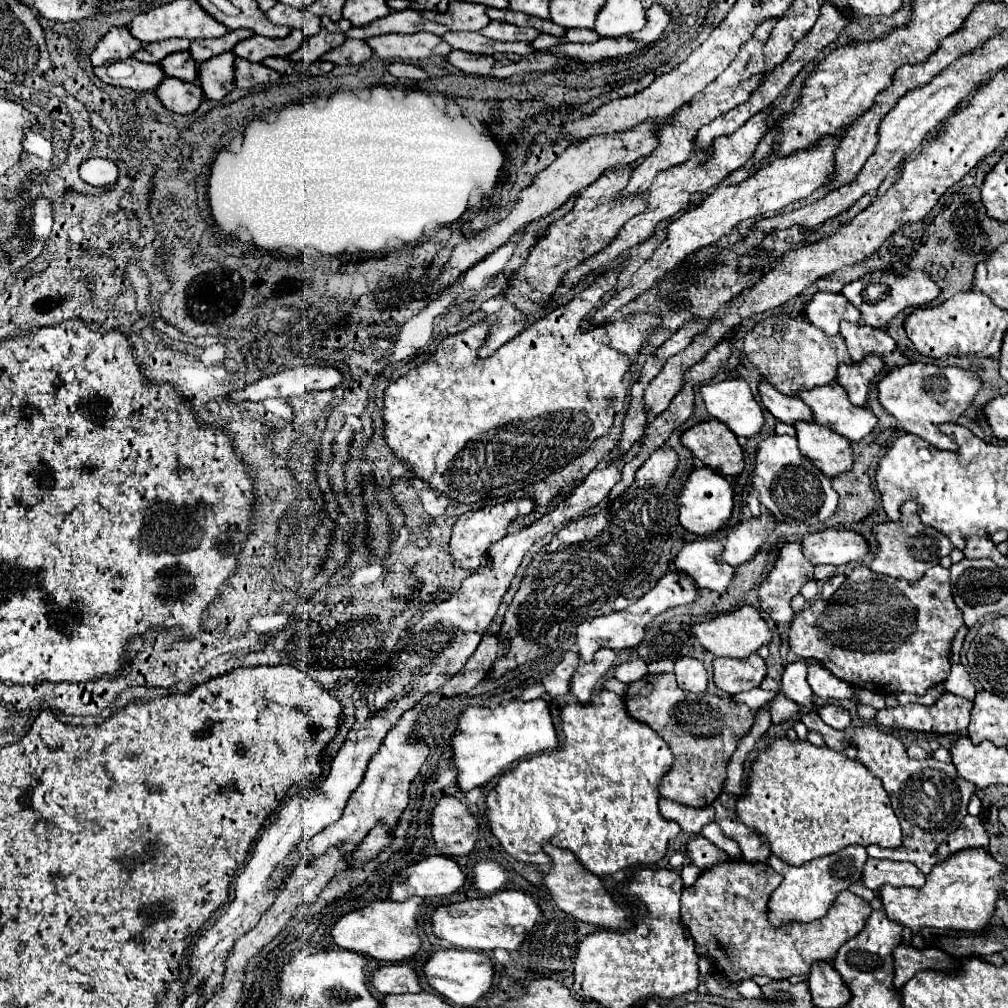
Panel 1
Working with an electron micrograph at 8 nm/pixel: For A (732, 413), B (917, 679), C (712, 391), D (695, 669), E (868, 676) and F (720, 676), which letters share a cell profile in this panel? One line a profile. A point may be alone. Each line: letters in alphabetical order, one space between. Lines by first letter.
A C
B E
D
F

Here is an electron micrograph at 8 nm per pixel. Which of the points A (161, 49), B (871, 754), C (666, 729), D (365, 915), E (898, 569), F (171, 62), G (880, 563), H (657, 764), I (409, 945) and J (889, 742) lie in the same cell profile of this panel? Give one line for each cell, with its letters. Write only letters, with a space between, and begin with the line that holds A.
A
B J
C
D I
E G
F
H

